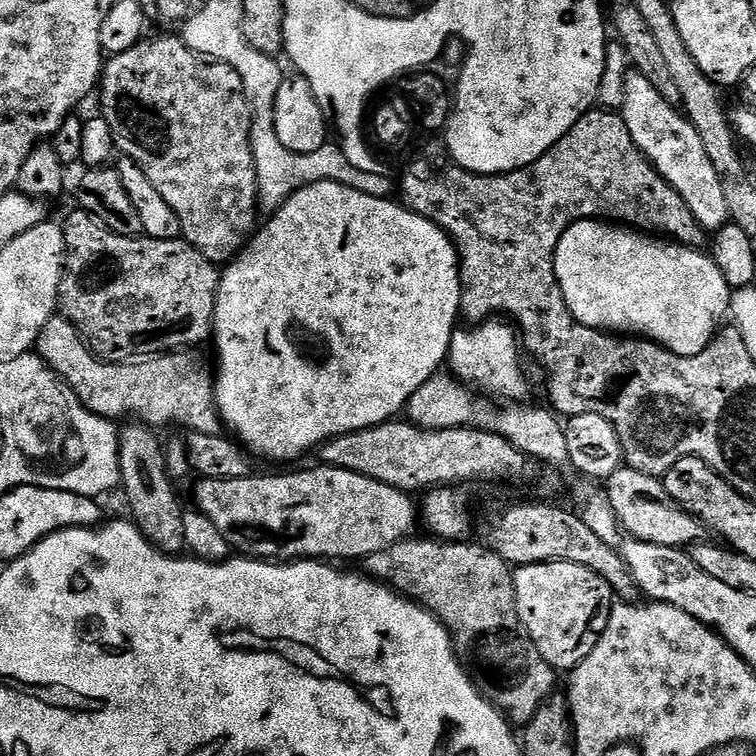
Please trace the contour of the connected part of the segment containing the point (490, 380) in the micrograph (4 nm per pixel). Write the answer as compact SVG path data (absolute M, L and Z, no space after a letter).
M493 318L471 326L457 327L452 333L446 364L456 379L489 398L500 402L524 402L529 397L523 359L517 329L503 319Z

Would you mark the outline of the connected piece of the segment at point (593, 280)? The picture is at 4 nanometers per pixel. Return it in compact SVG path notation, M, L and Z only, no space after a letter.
M580 220L560 235L556 247L556 277L566 306L579 324L653 340L667 352L679 356L702 354L725 323L723 320L729 315L732 303L733 289L728 287L726 278L722 278L722 270L718 270L711 255L602 220Z

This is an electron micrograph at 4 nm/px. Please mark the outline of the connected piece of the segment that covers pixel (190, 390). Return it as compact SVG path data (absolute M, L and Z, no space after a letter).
M57 314L42 326L34 352L70 386L80 399L80 405L104 420L139 422L153 430L177 424L183 430L198 434L222 432L214 368L208 365L206 357L196 353L199 351L177 350L135 362L113 364L110 360L101 360L78 329L65 316Z

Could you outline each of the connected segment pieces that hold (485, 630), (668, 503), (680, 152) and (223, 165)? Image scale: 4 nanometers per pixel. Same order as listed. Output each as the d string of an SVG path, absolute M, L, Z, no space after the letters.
M409 538L400 540L394 546L390 546L386 550L378 550L378 554L370 554L362 562L362 568L372 579L380 581L382 584L399 592L402 596L407 596L409 600L415 600L417 604L421 604L426 611L433 612L435 616L443 622L448 633L452 635L452 646L456 650L456 657L460 659L461 664L470 673L476 689L485 696L495 708L500 709L513 725L523 726L530 722L530 718L534 718L534 714L538 714L538 710L544 705L545 700L557 691L556 676L557 669L550 666L550 662L546 662L546 658L542 658L542 654L538 654L538 646L534 646L534 642L528 636L527 630L522 626L522 622L516 617L516 595L514 594L514 582L512 581L513 569L507 562L499 556L496 551L483 543L472 544L473 542L445 542L439 538L427 538L428 540L416 540L417 538Z
M622 466L613 476L608 477L606 493L618 522L636 540L684 550L705 539L704 525L682 510L682 506L678 506L670 494L666 494L663 483L657 477Z
M632 70L624 78L623 106L620 115L634 144L655 170L682 195L695 220L706 232L715 232L729 223L729 210L723 197L722 184L714 171L714 164L706 155L706 148L686 116L666 102L646 78Z
M179 35L156 36L153 40L151 38L141 40L130 50L107 57L100 73L99 96L99 115L106 122L106 126L110 126L115 151L120 156L131 158L140 167L142 174L146 174L146 178L150 178L154 190L158 190L158 194L162 194L162 198L166 198L170 210L174 210L174 214L178 214L183 239L194 245L212 264L224 266L235 260L236 255L244 249L244 245L252 239L258 228L258 220L256 224L256 216L258 217L256 167L254 166L254 154L252 153L252 110L248 106L248 99L242 86L242 78L238 78L238 74L228 64L213 62L198 55L197 52L189 50Z

